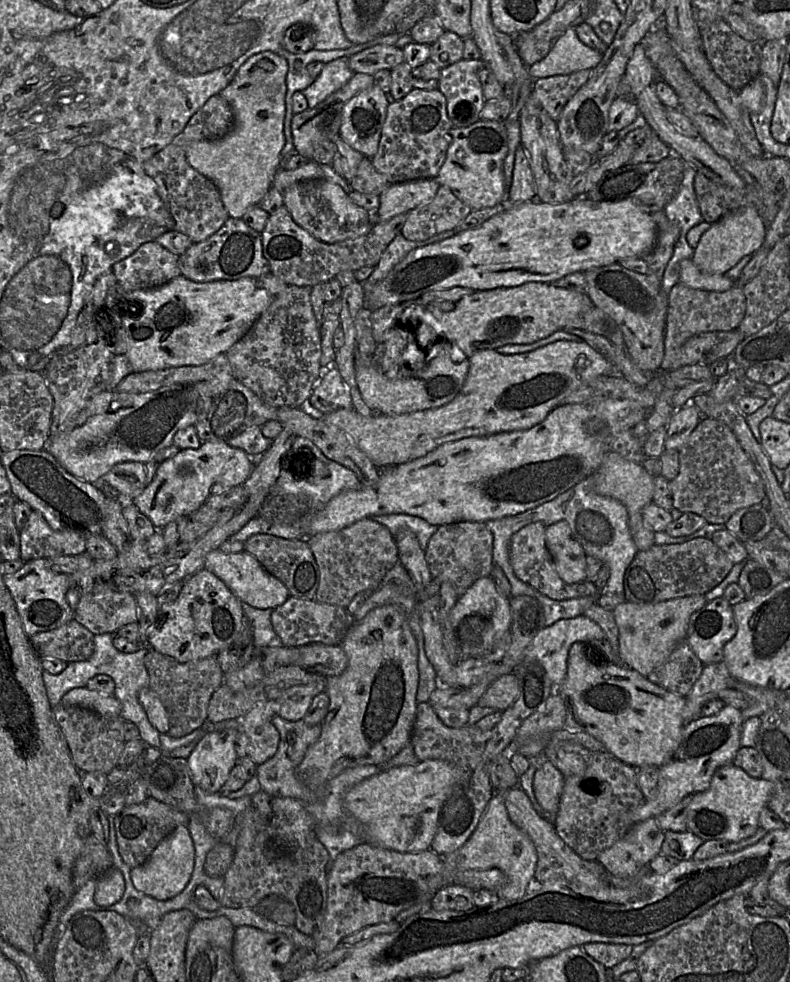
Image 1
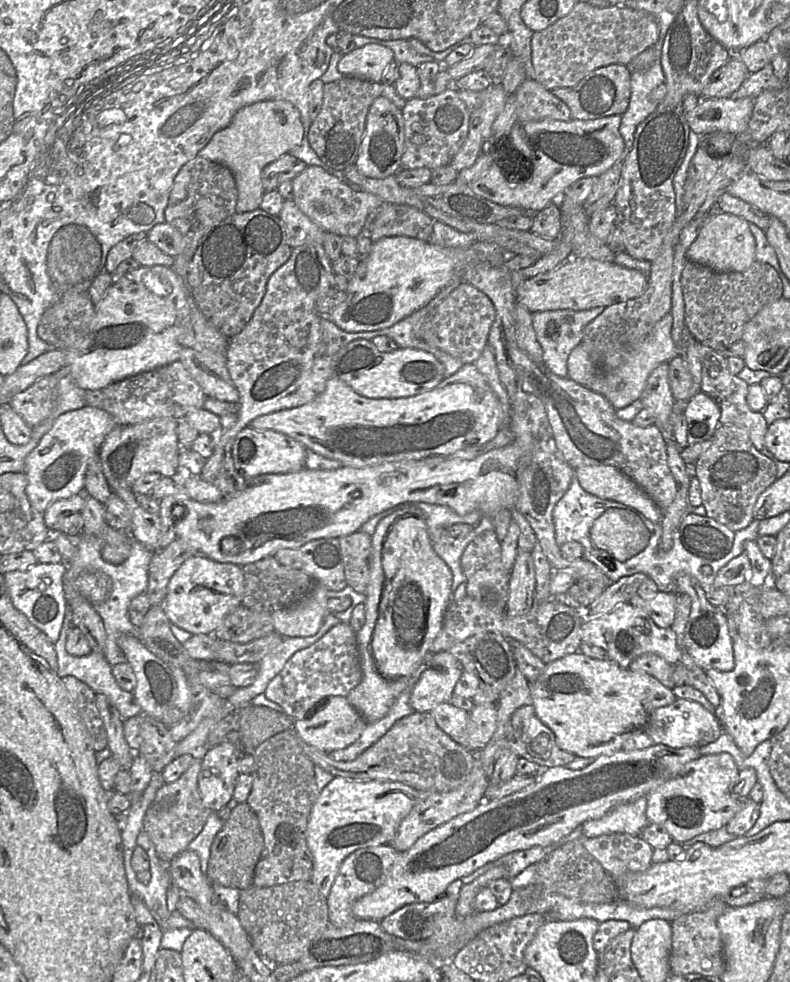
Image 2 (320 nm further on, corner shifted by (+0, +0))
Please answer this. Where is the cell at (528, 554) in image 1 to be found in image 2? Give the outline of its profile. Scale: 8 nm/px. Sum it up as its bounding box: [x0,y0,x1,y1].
[628,591,677,628]

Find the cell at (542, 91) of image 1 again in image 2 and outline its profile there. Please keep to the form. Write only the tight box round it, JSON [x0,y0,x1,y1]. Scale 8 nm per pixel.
[551,64,630,120]

